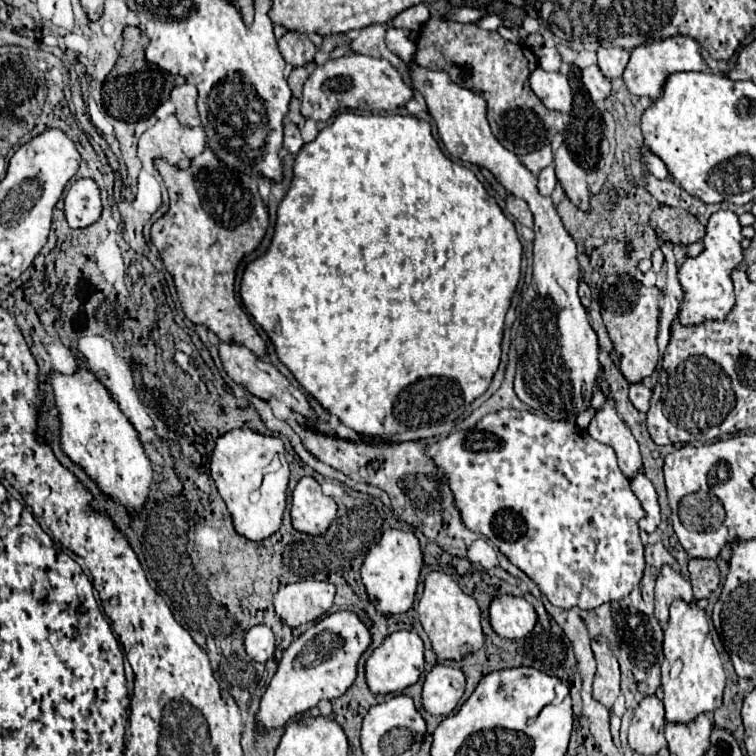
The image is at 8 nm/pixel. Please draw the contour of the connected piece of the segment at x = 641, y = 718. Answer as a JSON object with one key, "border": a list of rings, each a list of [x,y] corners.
{"border":[[[648,695],[640,701],[630,731],[628,731],[628,743],[636,753],[658,753],[662,747],[666,747],[664,737],[664,705],[656,695]]]}

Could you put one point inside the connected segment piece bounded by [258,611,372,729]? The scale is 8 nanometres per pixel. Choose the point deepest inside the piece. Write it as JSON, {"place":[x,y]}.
{"place":[322,663]}

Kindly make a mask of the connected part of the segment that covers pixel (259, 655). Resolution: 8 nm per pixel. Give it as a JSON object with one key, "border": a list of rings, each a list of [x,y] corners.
{"border":[[[256,625],[246,635],[246,653],[254,661],[268,661],[274,655],[274,633],[266,625]]]}

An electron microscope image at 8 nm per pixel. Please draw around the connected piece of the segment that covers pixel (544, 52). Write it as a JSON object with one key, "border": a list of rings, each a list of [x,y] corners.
{"border":[[[546,41],[544,47],[540,49],[538,53],[538,65],[546,71],[558,71],[558,65],[560,65],[560,55],[554,47],[554,41]]]}

